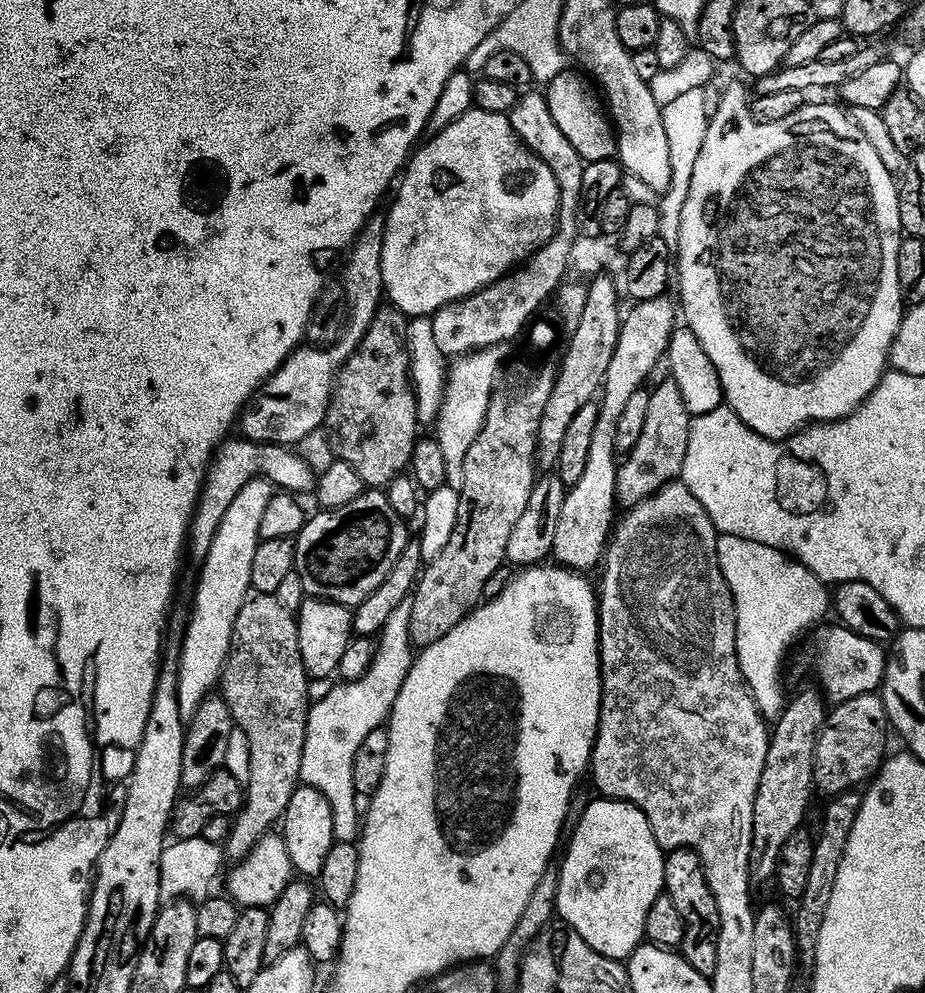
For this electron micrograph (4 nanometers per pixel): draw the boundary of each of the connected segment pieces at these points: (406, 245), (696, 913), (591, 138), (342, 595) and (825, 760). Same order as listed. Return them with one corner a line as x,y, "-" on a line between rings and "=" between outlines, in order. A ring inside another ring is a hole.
473,106
466,114
462,114
462,118
454,118
454,122
450,122
450,126
446,126
440,132
432,132
429,137
428,141
425,139
409,155
408,162
404,165
402,175
394,188
396,197
393,198
392,205
386,208
384,218
384,241
382,242
382,262
380,263
384,291
387,299
392,299
389,300
391,307
403,312
408,318
431,317
432,313
438,311
442,306
474,294
479,288
493,284
498,277
505,276
513,268
523,265
532,253
540,249
540,245
547,242
556,233
556,218
560,215
560,187
554,174
550,174
550,166
546,166
546,162
542,162
542,158
534,155
520,141
518,134
514,134
505,113
487,112
=
674,848
664,857
664,892
670,898
674,898
674,907
682,913
682,926
686,931
682,934
682,942
679,946
679,953
698,974
712,977
714,965
718,963
718,902
714,902
714,894
710,894
710,882
706,882
704,867
700,861
700,855
692,848
=
565,70
547,81
546,95
550,114
553,116
558,130
562,130
562,134
566,134
570,146
574,146
574,150
578,150
578,154
585,162
611,160
616,156
614,125
606,115
606,108
601,97
595,91
592,93
588,89
589,81
579,71
576,72
=
365,490
358,494
358,498
347,500
342,506
316,510
313,516
311,513
305,519
300,533
294,538
294,571
298,578
302,578
302,590
309,597
336,604
360,604
372,591
378,589
379,584
398,561
398,556
402,554
403,547
410,537
410,531
404,524
407,524
405,517
400,516
394,506
390,506
388,493
384,490
=
876,692
839,701
833,708
827,713
825,726
816,739
813,787
828,788
829,793
836,794
859,787
860,782
869,781
879,771
886,754
884,747
888,744
890,725
884,700

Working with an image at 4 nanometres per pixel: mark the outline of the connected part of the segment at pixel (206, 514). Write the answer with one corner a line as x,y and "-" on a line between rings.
237,438
225,439
216,449
209,465
204,473
204,486
200,490
200,496
196,500
196,510
192,514
192,523
188,525
187,547
190,556
196,562
203,561
205,554
210,550
210,542
214,542
214,534
218,530
218,522
222,522
222,514
226,514
226,506
234,502
234,494
246,486
248,480
260,477
272,481
273,485
280,490
288,490
293,486
288,475
296,468
296,460
292,456
267,456
265,449
254,440

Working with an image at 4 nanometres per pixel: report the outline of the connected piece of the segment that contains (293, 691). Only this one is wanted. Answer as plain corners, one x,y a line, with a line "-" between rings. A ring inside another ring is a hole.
250,590
238,610
231,630
230,650
227,662
220,673
220,695
226,702
235,725
247,736
249,746
248,780
245,782
245,800
232,820
230,833
223,843
223,855
227,861
236,863
245,857
257,841
276,823
290,802
299,783
302,746
305,740
305,723
308,721
310,679
302,664
298,648
297,619
280,602
275,593

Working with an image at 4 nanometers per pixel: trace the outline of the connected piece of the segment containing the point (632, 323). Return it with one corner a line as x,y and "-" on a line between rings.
667,295
659,296
658,298
650,298
649,300
642,300
631,305
632,309
625,311
623,313
621,322
620,322
620,333
618,334
618,342
614,346
614,354
610,354
610,366
606,366
606,374
604,375
604,382
602,385
602,391
598,396
598,403
600,405
600,413
598,414
598,422
594,426
594,434
590,438
590,455
586,457
586,467
582,469
582,478
578,478
578,482
574,482
571,486
565,491
564,501
562,502
562,511
558,513
558,523
556,529
554,529
554,546
552,547
552,555
551,559
555,561
557,565
563,566
573,572
578,572
581,574
587,573
587,568
592,568
601,563
604,549
606,547
606,543
610,538
610,531
614,522
614,516
612,520
612,508
617,505
616,503
616,470
618,467
618,453
616,450
616,431
618,430
618,414
622,414
623,407
626,406
626,402
637,392
639,388
645,383
644,379
647,378
648,375
651,374
652,371
656,368
656,363
661,363
662,357
668,351
668,339
670,338
670,334
672,333
674,327
674,321
672,319
677,319
678,312
674,307
672,309
672,304
668,301
669,297

